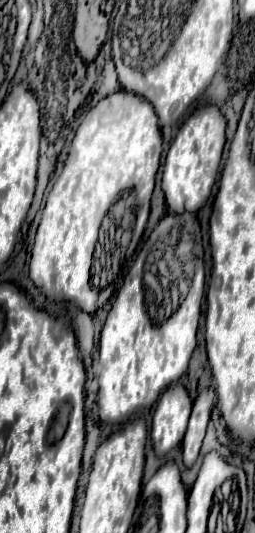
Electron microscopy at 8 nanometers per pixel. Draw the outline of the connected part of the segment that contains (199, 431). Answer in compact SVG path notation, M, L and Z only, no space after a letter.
M205 389L205 391L199 393L199 397L193 403L193 413L191 413L189 427L187 427L183 445L181 445L183 463L189 469L195 465L195 461L199 457L199 449L201 449L201 443L203 443L203 437L205 437L205 431L207 431L207 423L209 423L209 417L211 417L213 399L215 399L215 393L211 389Z

